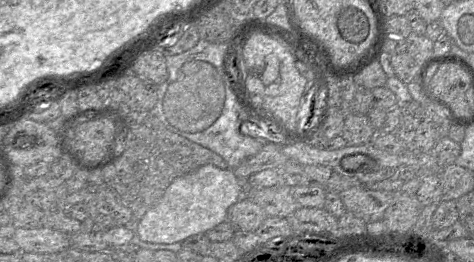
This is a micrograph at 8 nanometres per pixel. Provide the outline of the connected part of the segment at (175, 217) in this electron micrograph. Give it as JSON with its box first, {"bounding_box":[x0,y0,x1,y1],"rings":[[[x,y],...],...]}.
{"bounding_box":[134,165,244,244],"rings":[[[203,165],[176,178],[161,199],[134,224],[135,234],[144,242],[157,244],[182,243],[185,239],[206,234],[226,221],[228,209],[244,195],[244,183],[233,169]]]}

